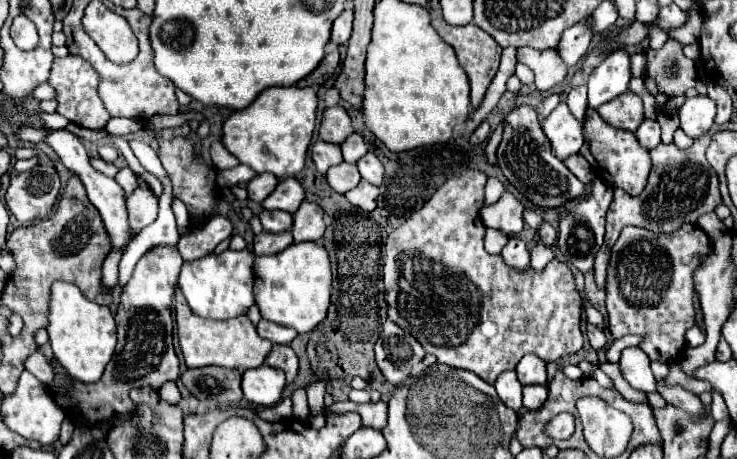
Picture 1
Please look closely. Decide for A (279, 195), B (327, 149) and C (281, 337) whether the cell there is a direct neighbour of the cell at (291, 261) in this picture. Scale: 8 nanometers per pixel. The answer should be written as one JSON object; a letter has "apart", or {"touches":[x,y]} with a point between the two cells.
{"A":"apart","B":"apart","C":{"touches":[280,325]}}

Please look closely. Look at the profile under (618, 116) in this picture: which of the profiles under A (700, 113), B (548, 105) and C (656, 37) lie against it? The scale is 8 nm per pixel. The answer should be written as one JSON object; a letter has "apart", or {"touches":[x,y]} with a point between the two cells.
{"A":"apart","B":"apart","C":"apart"}

